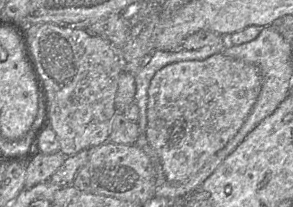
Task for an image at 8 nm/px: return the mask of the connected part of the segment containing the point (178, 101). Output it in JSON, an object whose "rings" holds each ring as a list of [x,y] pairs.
{"rings":[[[222,53],[204,60],[170,63],[158,70],[148,88],[146,137],[160,158],[166,179],[170,182],[187,180],[222,149],[243,125],[257,101],[261,87],[261,73],[255,65]]]}

